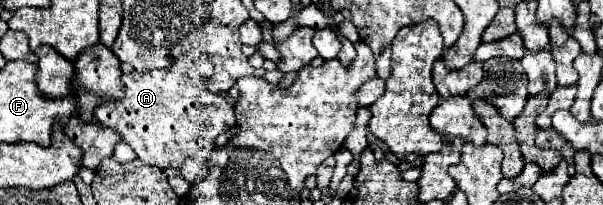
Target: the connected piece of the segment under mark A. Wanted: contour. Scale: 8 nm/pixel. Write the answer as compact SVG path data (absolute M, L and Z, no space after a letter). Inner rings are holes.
M188 52L186 56L182 56L174 66L170 66L170 68L166 68L166 70L150 70L150 72L130 72L130 74L122 74L122 82L124 82L124 98L122 100L100 100L98 102L98 108L94 110L94 116L96 116L96 120L102 124L102 126L110 126L110 128L114 128L120 136L122 136L122 140L126 140L132 148L134 148L134 152L136 152L136 156L142 160L142 162L146 162L146 164L150 164L150 166L158 166L158 168L180 168L182 164L184 164L184 160L186 158L196 158L196 160L208 160L208 156L212 154L212 150L214 150L214 142L216 142L216 138L224 132L224 130L228 130L228 128L232 128L234 124L236 124L236 118L234 118L234 106L232 104L228 104L225 98L233 98L229 92L221 92L220 94L214 94L214 95L220 95L223 98L220 98L220 96L212 96L212 98L206 98L204 102L202 102L202 98L200 98L200 108L198 108L198 86L201 86L200 88L204 88L201 90L210 92L206 87L206 80L210 78L210 76L202 76L202 77L194 77L192 76L192 62L196 62L196 60L200 60L200 62L204 62L204 54L202 52Z

